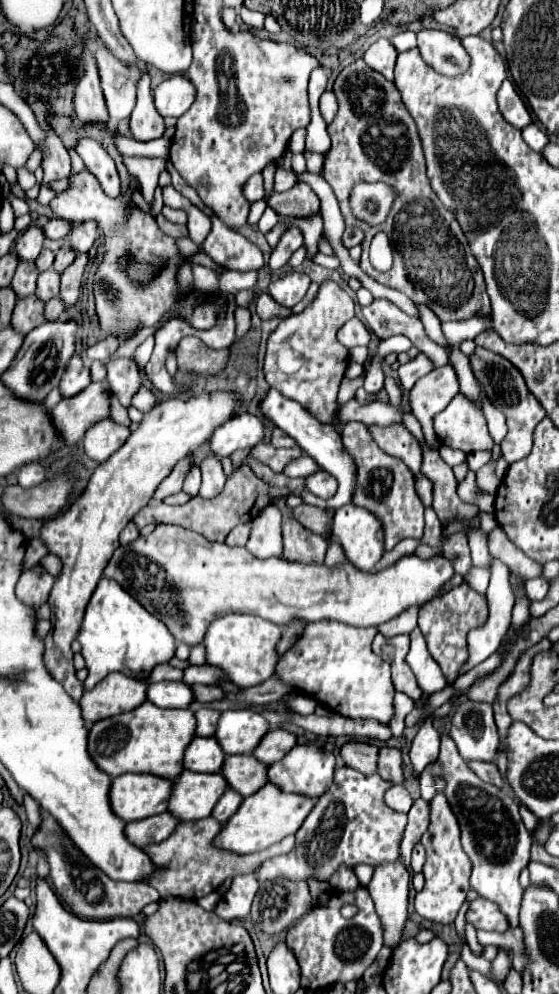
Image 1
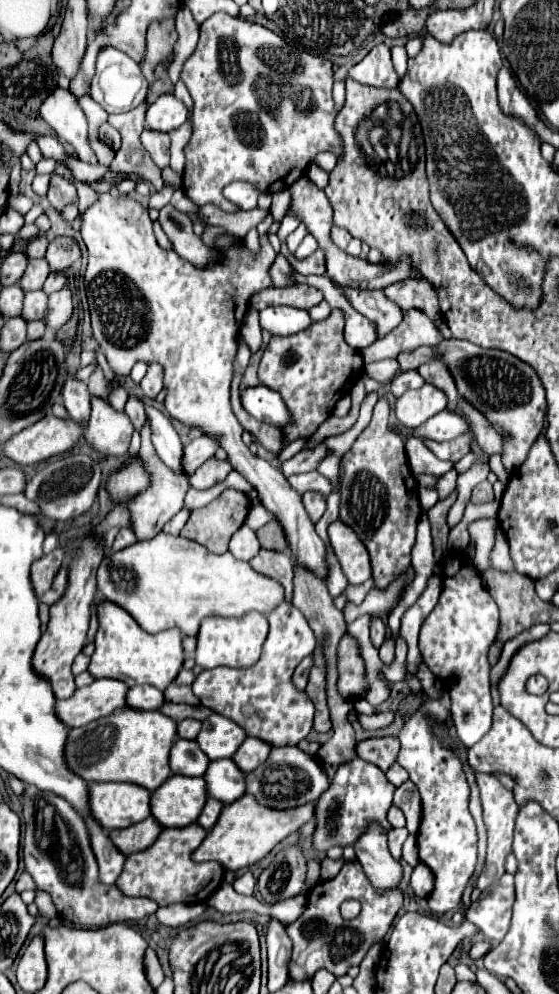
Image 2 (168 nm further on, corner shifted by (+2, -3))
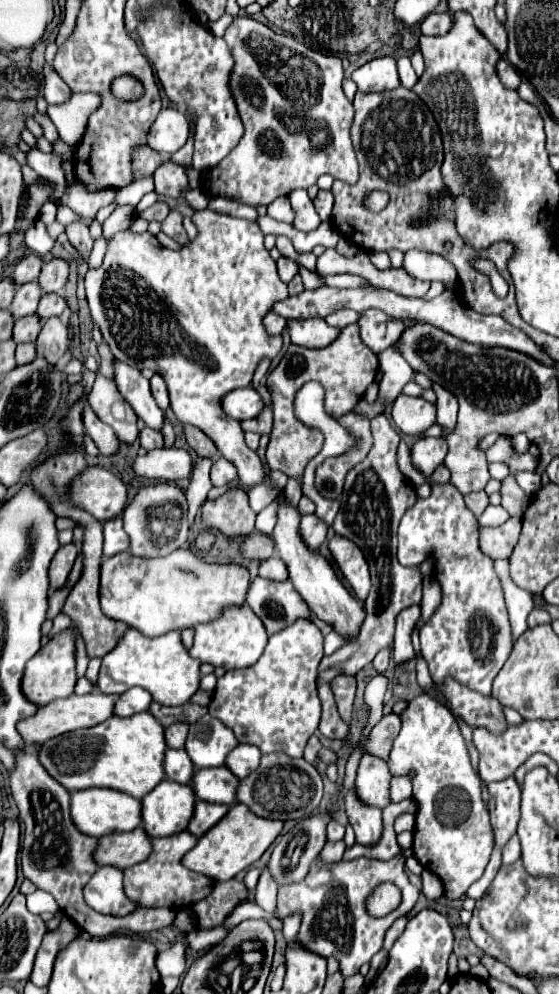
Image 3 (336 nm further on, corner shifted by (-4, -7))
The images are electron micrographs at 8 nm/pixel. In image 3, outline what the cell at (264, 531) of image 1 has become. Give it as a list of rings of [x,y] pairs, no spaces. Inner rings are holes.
[[[257,577],[247,593],[247,605],[263,621],[267,635],[279,633],[297,619],[309,619],[311,611],[299,593],[295,593],[291,581],[267,581]]]

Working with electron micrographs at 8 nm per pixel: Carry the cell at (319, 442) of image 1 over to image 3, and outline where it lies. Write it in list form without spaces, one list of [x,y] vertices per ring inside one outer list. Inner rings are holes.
[[[253,387],[233,389],[233,393],[227,393],[227,397],[223,397],[223,411],[237,421],[257,417],[261,409],[263,409],[263,399]]]

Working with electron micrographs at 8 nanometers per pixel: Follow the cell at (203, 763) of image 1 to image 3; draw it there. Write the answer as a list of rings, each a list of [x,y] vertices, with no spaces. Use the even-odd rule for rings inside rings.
[[[183,749],[165,751],[165,775],[171,781],[189,785],[193,773],[195,773],[195,767],[191,765],[191,759],[187,757],[187,753],[183,753]]]

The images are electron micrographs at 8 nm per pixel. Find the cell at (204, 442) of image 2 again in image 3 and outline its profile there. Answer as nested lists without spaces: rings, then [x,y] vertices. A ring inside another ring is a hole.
[[[153,449],[133,461],[133,471],[143,479],[173,481],[185,479],[191,473],[191,455],[185,449]]]

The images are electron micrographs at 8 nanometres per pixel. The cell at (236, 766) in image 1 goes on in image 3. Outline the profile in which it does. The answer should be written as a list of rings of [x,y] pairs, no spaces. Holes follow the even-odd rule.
[[[225,765],[217,769],[197,769],[191,779],[191,789],[197,799],[209,801],[209,803],[235,803],[235,787],[239,785],[239,779],[225,769]]]

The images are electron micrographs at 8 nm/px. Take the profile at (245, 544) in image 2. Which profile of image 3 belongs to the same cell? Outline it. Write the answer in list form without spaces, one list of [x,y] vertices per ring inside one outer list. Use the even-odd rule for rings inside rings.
[[[271,557],[265,561],[259,561],[259,575],[267,577],[271,581],[285,581],[287,579],[287,567],[279,557]]]

